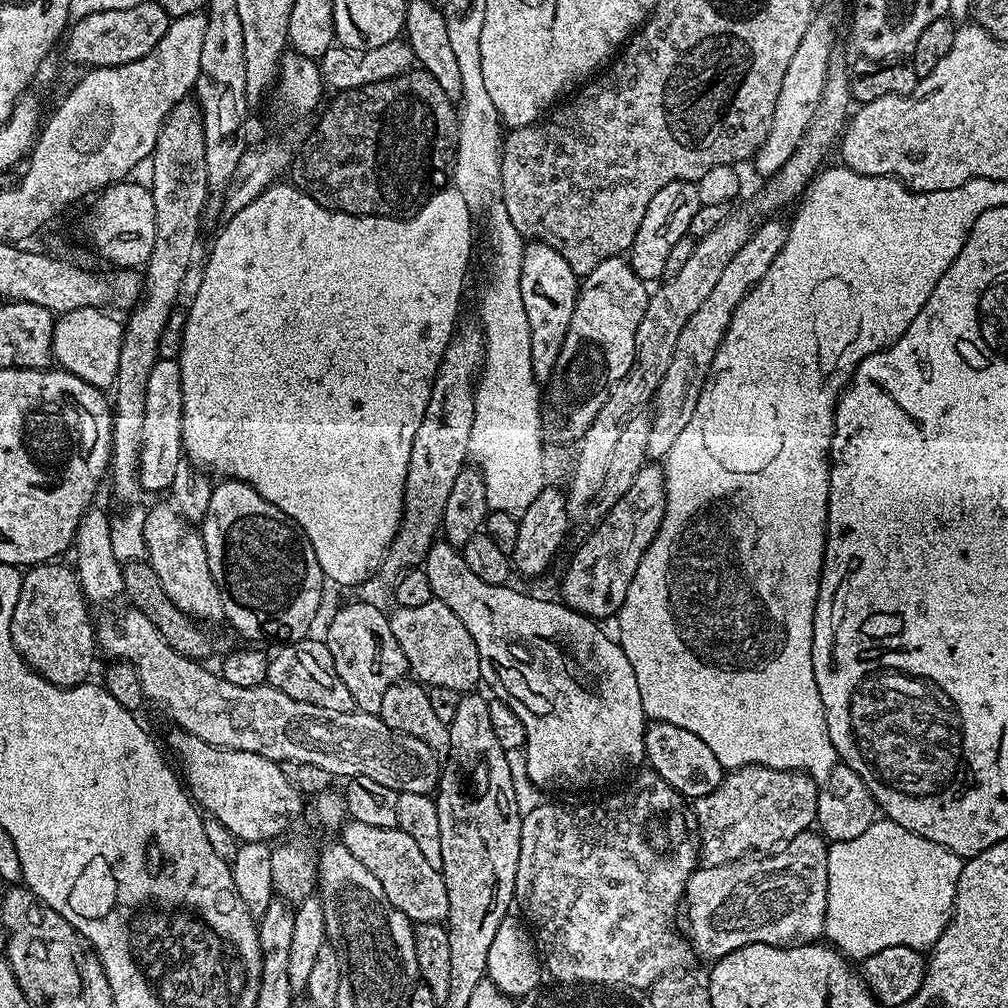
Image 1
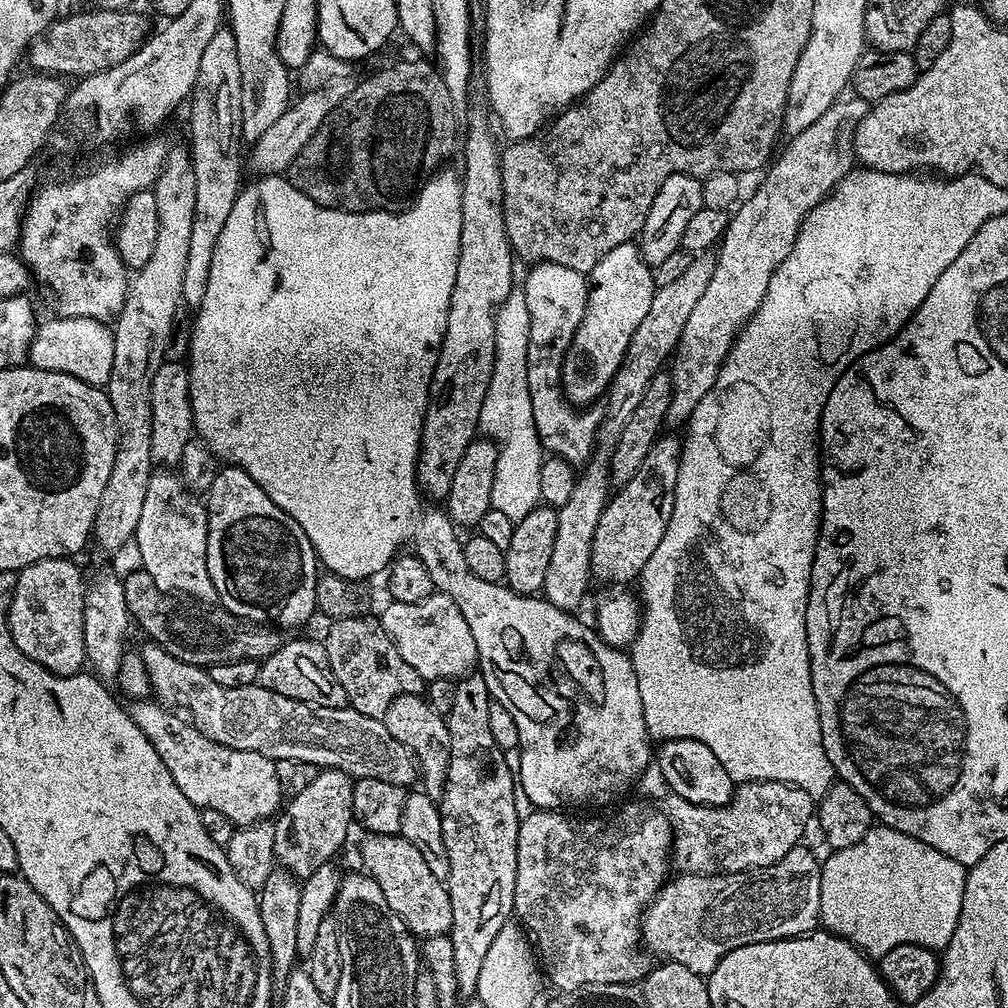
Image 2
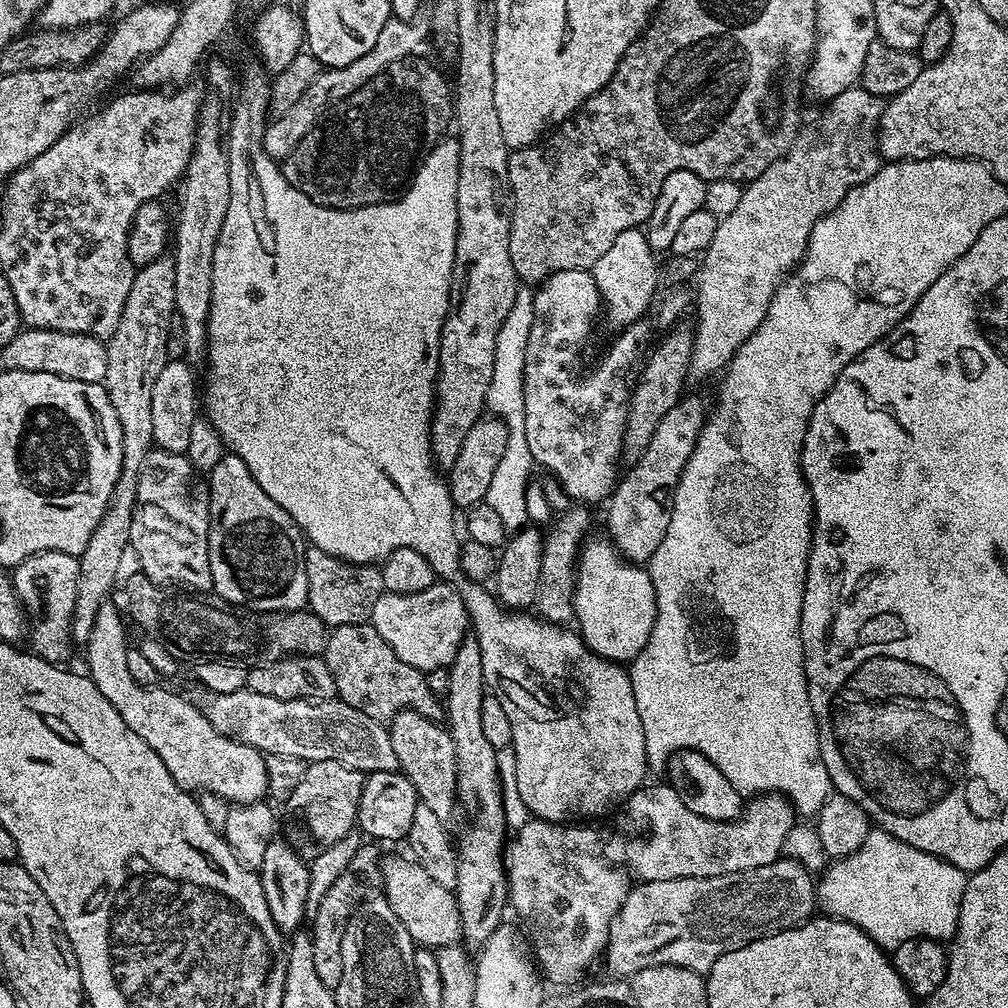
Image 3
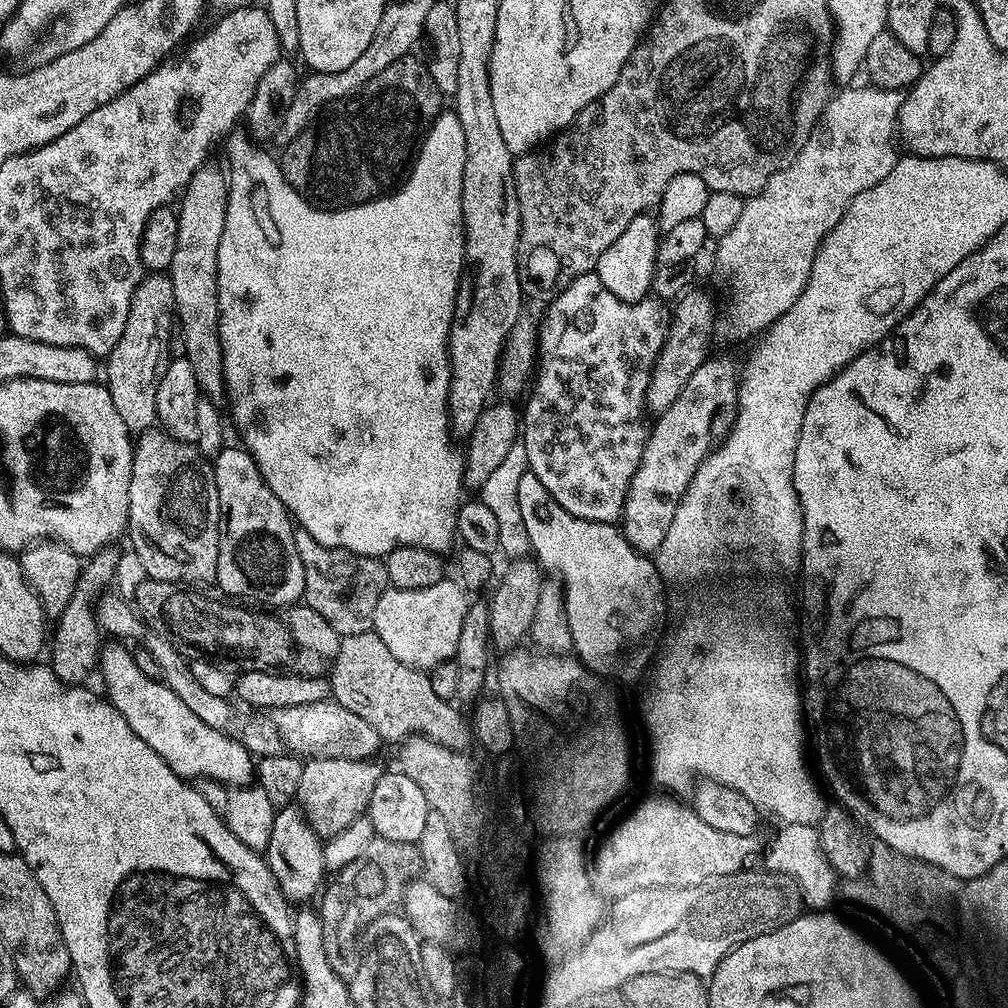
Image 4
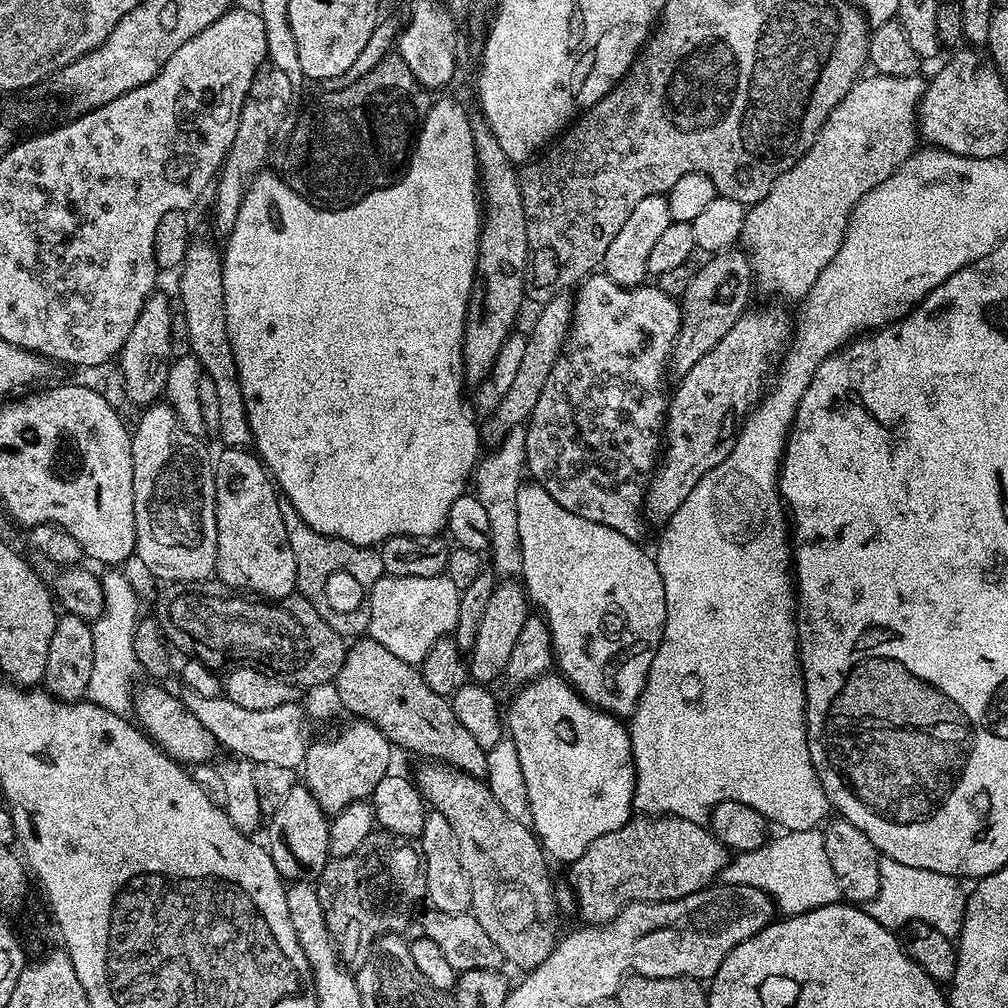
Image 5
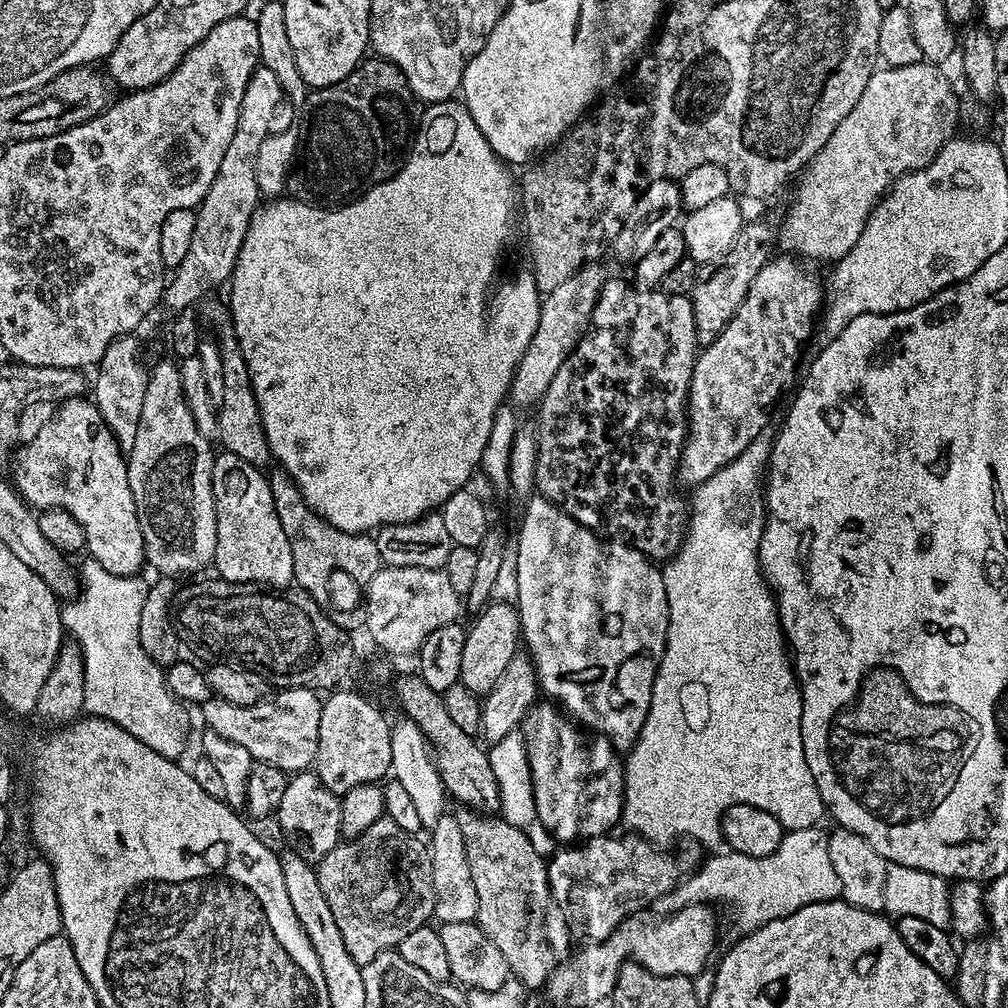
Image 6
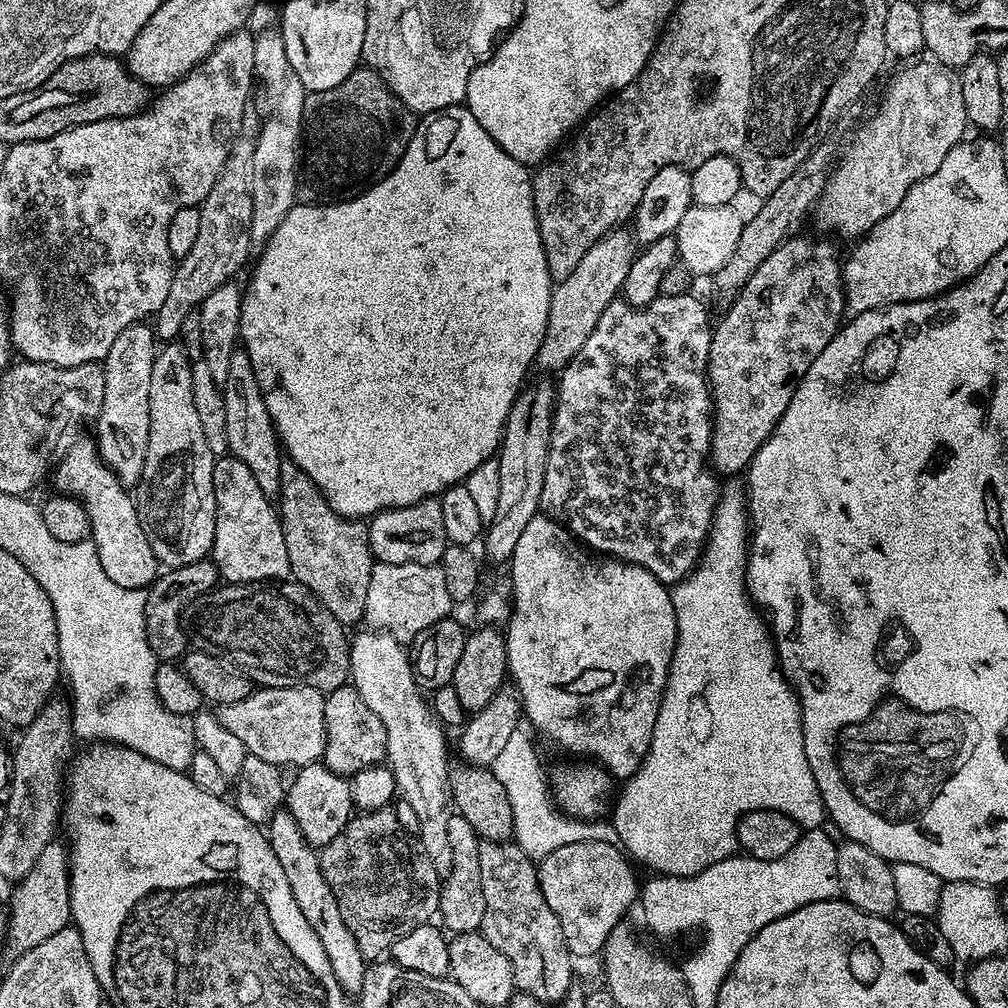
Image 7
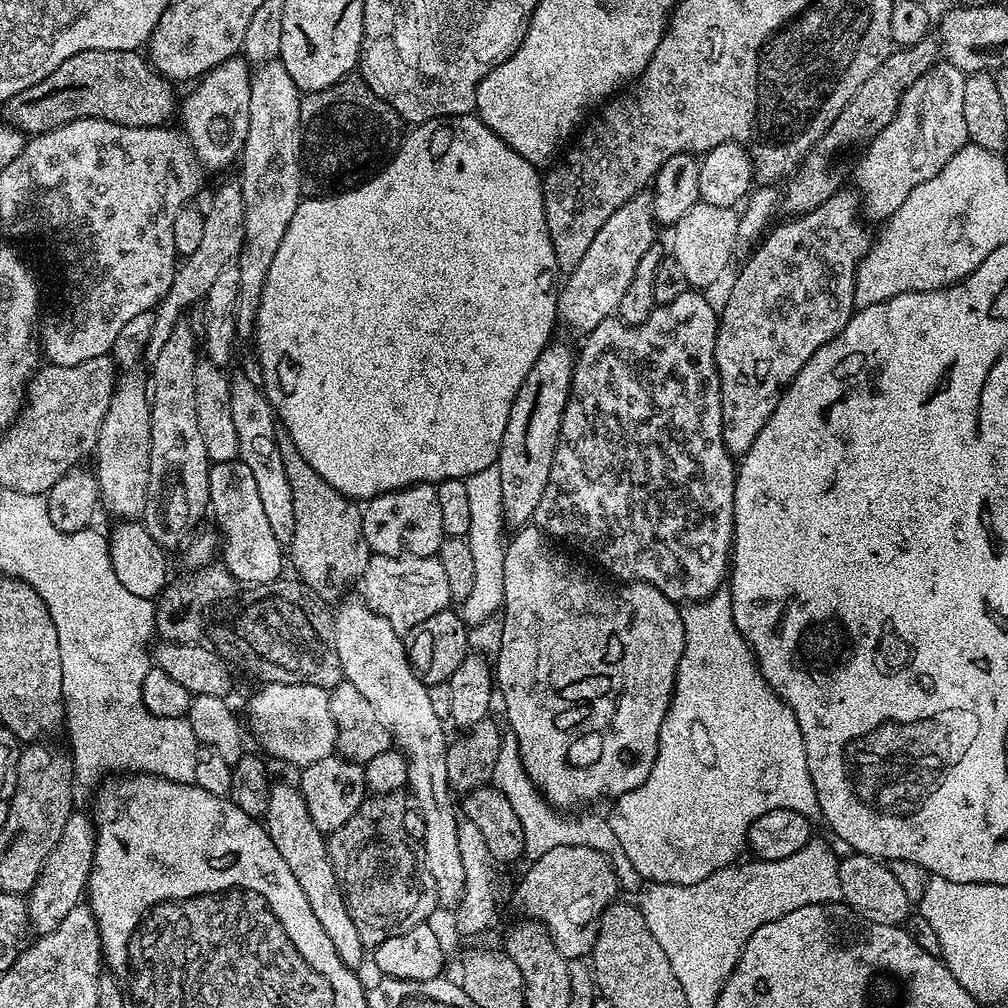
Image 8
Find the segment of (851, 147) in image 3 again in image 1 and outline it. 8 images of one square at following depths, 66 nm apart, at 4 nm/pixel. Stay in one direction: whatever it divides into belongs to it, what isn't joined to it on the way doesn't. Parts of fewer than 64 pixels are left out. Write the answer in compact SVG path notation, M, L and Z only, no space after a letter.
M768 218L764 225L757 227L752 236L730 258L730 263L726 270L722 270L722 278L718 278L714 290L710 290L710 295L698 310L682 326L682 334L678 334L678 343L674 345L674 354L670 358L670 367L666 369L666 378L656 387L654 397L654 409L651 413L652 425L650 426L650 444L648 455L653 461L663 461L665 456L670 454L670 446L674 446L674 438L682 434L686 427L686 422L690 422L690 417L694 415L694 406L698 406L698 398L704 389L704 383L712 371L712 363L716 357L716 351L720 348L720 343L724 341L726 330L730 326L730 318L734 310L742 302L742 298L752 288L756 287L766 274L770 262L782 250L782 246L788 237L788 229L782 223L779 224L776 218Z

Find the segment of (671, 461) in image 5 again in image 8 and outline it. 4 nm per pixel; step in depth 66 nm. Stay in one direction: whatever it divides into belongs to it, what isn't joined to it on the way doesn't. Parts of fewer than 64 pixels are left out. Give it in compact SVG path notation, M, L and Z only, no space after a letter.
M847 190L838 191L830 198L826 198L826 202L822 206L818 206L801 216L785 219L785 221L785 224L778 225L772 233L769 231L751 249L750 255L752 257L741 266L740 273L737 274L736 281L733 282L732 289L728 292L728 301L725 302L724 309L721 307L718 312L714 358L716 359L716 369L720 379L720 393L722 394L724 444L728 447L728 453L734 458L746 455L750 450L750 446L754 446L754 438L758 438L758 434L762 430L762 426L766 426L770 414L774 414L778 402L784 396L785 388L802 370L802 366L806 366L806 362L810 362L812 355L822 346L826 346L826 342L833 340L844 329L846 322L850 322L853 312L857 311L856 271L862 262L862 258L872 249L873 233L868 233L867 226L869 227L869 225L862 219L862 201L859 195L852 190L849 190L849 192Z

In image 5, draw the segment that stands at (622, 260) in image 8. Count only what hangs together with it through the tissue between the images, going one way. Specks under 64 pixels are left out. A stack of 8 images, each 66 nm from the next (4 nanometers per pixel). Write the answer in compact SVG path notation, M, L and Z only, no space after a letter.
M565 294L555 296L541 307L544 309L537 314L536 321L533 322L532 329L528 332L528 341L525 342L524 349L520 352L516 373L513 374L508 389L501 394L500 401L496 404L496 413L488 421L483 421L482 440L485 445L502 443L504 435L511 428L516 428L519 424L521 427L532 415L534 405L538 403L542 389L546 386L546 378L550 378L550 370L554 370L554 362L558 360L560 351L564 349L568 327L572 324L572 302L573 297Z

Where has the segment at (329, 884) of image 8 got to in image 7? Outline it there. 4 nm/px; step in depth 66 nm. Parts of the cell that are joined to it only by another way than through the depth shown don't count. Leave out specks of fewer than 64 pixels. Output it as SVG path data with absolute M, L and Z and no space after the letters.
M279 810L272 815L266 825L266 835L274 850L274 858L278 858L278 863L286 874L286 882L290 882L290 894L294 894L294 902L298 902L298 910L302 910L302 915L306 917L306 922L310 922L314 934L318 934L322 950L326 950L326 958L330 960L330 970L334 970L334 978L338 978L344 992L359 994L369 965L362 950L358 950L350 928L342 919L342 910L338 910L338 898L334 898L334 890L330 890L330 886L326 886L326 878L322 878L317 849L304 840L298 822L287 810Z

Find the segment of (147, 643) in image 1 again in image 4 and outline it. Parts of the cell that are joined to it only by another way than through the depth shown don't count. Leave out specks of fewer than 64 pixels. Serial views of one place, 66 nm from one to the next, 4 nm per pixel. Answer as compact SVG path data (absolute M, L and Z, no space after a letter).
M331 698L306 706L277 708L274 712L274 721L283 747L301 758L326 756L366 760L375 757L375 752L382 747L378 730L374 730L374 726L370 726L366 718L358 718L354 710L346 710L346 706L337 704Z

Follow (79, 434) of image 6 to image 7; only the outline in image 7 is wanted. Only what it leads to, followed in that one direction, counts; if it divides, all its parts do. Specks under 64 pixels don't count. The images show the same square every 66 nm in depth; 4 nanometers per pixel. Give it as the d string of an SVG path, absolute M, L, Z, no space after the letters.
M95 439L75 440L63 449L55 465L55 491L73 497L84 505L92 527L92 545L98 550L102 570L106 570L110 582L118 582L118 586L123 588L147 589L158 575L158 561L154 550L150 550L146 530L142 530L135 499L124 493L127 492L125 485L106 467Z

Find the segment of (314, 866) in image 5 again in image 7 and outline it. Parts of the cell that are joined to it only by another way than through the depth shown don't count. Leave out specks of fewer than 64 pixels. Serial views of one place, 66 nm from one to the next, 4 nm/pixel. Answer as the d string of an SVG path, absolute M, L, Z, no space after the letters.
M322 762L305 764L297 772L294 780L289 781L285 793L286 810L298 822L304 840L309 845L324 847L329 844L330 838L334 838L346 827L354 815L349 777L334 774Z

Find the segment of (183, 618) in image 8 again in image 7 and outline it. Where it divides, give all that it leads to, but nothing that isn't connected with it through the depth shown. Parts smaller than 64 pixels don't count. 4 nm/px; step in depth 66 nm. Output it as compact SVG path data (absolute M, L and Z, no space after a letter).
M205 558L198 562L190 562L181 568L169 568L161 571L147 589L146 598L146 638L150 642L150 650L156 655L157 661L176 662L183 657L186 651L186 628L180 625L180 611L191 602L192 599L203 597L204 593L217 587L218 573L211 559Z

